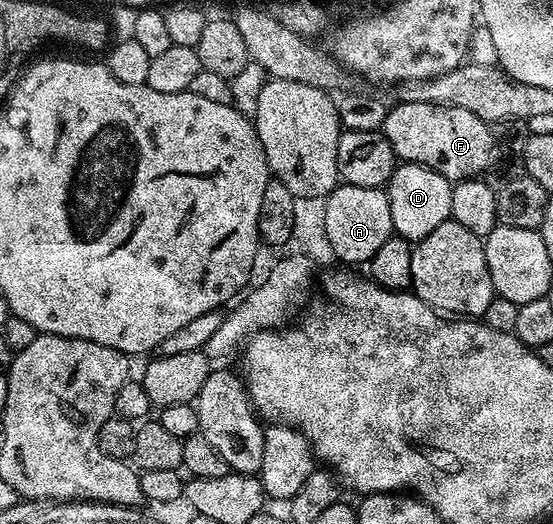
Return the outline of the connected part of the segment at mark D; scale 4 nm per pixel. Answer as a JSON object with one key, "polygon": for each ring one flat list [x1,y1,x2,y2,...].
{"polygon":[[397,163,386,185,390,198,392,231,409,242,419,242,434,234,442,222,452,219,450,194,453,181,421,164]]}

